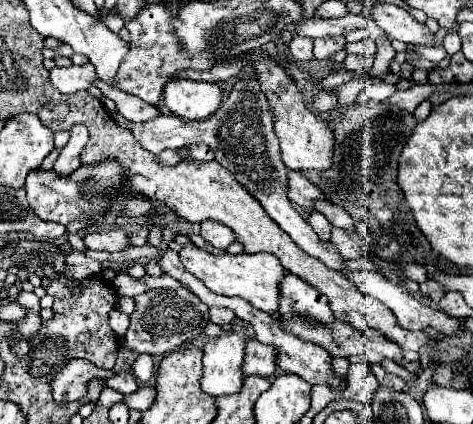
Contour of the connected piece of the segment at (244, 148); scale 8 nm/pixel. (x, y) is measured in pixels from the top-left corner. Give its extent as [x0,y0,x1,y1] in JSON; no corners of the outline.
[133,79,345,271]

